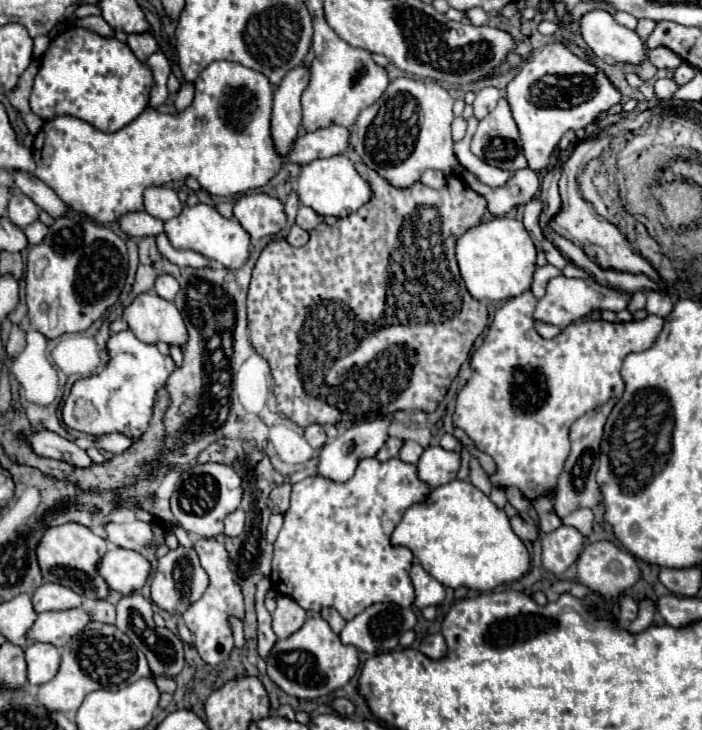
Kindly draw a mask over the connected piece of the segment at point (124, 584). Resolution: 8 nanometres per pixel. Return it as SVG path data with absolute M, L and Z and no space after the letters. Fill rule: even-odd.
M115 548L101 558L99 574L113 590L121 594L133 594L145 586L151 574L151 562L135 550Z

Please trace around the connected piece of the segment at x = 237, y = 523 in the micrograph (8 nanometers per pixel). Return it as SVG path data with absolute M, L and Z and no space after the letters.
M235 510L233 514L229 514L225 518L225 536L239 536L245 528L245 512L243 510Z

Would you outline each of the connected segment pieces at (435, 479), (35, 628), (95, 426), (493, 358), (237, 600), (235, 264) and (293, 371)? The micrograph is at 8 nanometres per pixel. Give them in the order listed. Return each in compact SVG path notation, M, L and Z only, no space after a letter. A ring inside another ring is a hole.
M429 446L419 458L417 472L423 482L427 482L431 488L437 488L441 484L455 480L459 466L461 466L461 454L443 450L441 446Z
M81 608L63 612L41 612L25 636L27 640L25 646L31 646L37 640L61 648L71 640L71 636L79 634L87 624L89 614L83 612Z
M131 330L111 334L107 348L111 354L107 368L73 384L63 404L63 422L71 430L95 436L123 432L129 438L137 438L147 430L157 390L165 386L169 374L175 370L175 364L171 356L159 354L157 346L137 340Z
M525 292L525 294L521 294L521 296L515 296L515 298L507 300L507 302L495 312L493 322L491 322L491 326L489 326L489 330L487 330L487 336L485 336L483 344L475 350L475 354L473 354L473 358L471 358L471 370L473 370L473 374L471 374L469 382L463 386L463 390L457 394L457 404L455 404L455 412L453 412L453 426L455 426L455 428L461 428L461 430L475 442L475 446L477 446L481 452L489 454L489 456L497 462L497 472L491 476L491 484L501 486L501 488L503 488L503 486L517 486L517 488L525 494L525 498L529 498L529 500L539 498L539 496L549 494L549 492L555 492L557 478L559 478L559 474L561 474L561 470L563 470L563 464L565 464L565 460L567 460L567 456L569 456L569 426L571 426L579 416L583 416L583 414L587 414L587 412L599 408L599 404L605 404L607 400L619 398L619 396L623 394L625 384L623 384L623 380L621 380L619 370L621 370L621 364L623 364L625 356L627 356L629 352L643 352L643 350L651 348L653 342L657 340L661 328L663 328L663 322L665 322L665 320L659 318L659 316L647 316L647 318L643 318L643 320L631 320L631 322L607 322L607 320L601 320L601 318L599 318L599 320L579 320L579 322L573 322L573 324L569 324L567 328L563 328L555 338L545 340L543 336L539 336L539 334L535 332L535 324L533 324L535 304L537 304L537 298L535 298L531 292Z
M201 538L195 542L195 550L197 550L197 556L201 558L201 566L209 574L211 582L209 582L209 588L205 590L203 598L197 600L193 606L189 606L189 610L183 614L183 622L193 632L195 648L201 654L201 658L207 664L219 664L219 662L227 660L233 650L233 632L229 628L227 618L231 614L237 618L243 618L243 596L241 596L239 586L233 580L233 572L229 570L229 556L227 556L227 550L223 544L219 544L213 538Z
M197 204L191 208L185 206L177 218L171 218L165 222L165 234L171 240L173 248L195 250L231 270L241 268L247 262L249 250L251 250L251 238L247 230L243 230L243 226L235 218L231 220L223 218L215 208L207 204Z
M363 162L357 164L357 172L363 176L363 180L369 182L373 198L359 208L359 212L353 212L351 216L337 220L335 224L319 224L315 230L311 230L311 240L301 246L293 248L287 244L285 238L271 240L265 250L261 252L255 268L253 268L253 280L249 286L247 296L247 318L249 318L249 332L251 332L251 344L253 350L267 360L273 380L275 380L275 398L279 412L295 422L297 426L309 426L309 424L337 424L337 422L357 422L357 420L375 420L379 416L387 416L397 410L421 410L421 412L433 412L439 402L445 398L451 382L455 380L461 364L467 360L469 350L477 336L485 330L489 318L487 308L483 302L475 300L459 274L457 260L455 260L455 240L467 232L467 228L473 228L475 224L481 224L481 218L487 210L487 200L483 200L481 194L473 192L461 176L451 176L447 186L443 190L433 190L421 182L407 190L393 188L387 180L383 180L375 170L367 168ZM345 312L353 314L359 324L345 324Z

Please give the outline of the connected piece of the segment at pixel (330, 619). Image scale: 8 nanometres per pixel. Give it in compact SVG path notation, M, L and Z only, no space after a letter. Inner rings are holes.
M323 608L323 610L321 610L321 616L327 620L329 628L331 628L335 634L339 634L339 632L343 630L345 620L343 620L343 616L341 616L335 608Z

